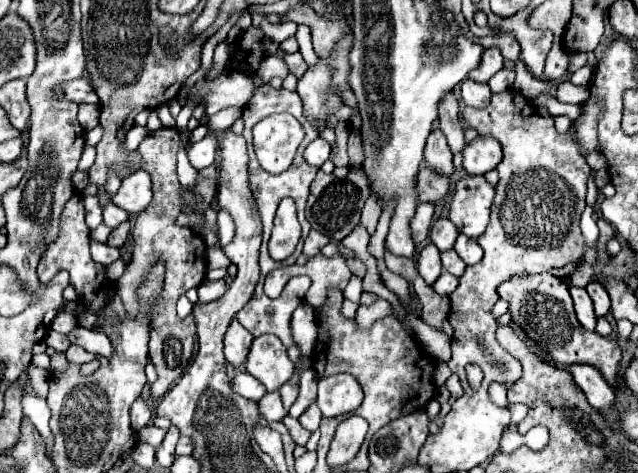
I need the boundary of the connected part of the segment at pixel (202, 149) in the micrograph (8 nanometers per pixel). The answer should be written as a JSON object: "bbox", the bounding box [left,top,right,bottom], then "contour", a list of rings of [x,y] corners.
{"bbox":[186,134,218,170],"contour":[[[206,134],[200,142],[190,144],[190,146],[186,148],[186,152],[188,152],[190,164],[192,164],[196,170],[202,170],[202,168],[210,166],[210,164],[216,160],[218,138],[216,138],[214,134]]]}

